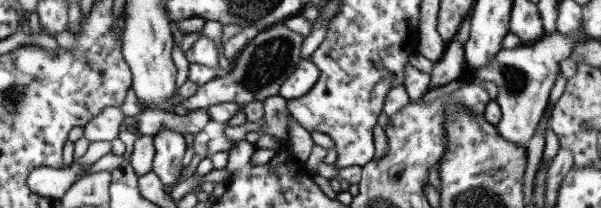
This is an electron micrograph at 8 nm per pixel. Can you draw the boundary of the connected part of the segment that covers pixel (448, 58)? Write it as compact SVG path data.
M451 40L445 45L440 61L433 64L426 91L448 84L451 80L460 78L465 72L462 68L463 44L458 40Z

